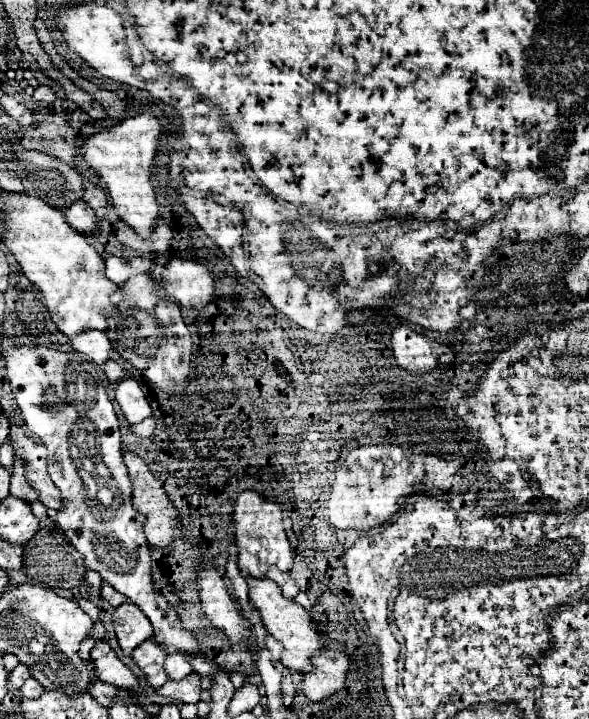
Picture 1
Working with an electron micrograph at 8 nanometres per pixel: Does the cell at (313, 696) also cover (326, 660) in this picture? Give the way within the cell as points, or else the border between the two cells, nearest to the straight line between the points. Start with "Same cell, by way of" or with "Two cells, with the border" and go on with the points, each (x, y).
Same cell, by way of (327, 680)

